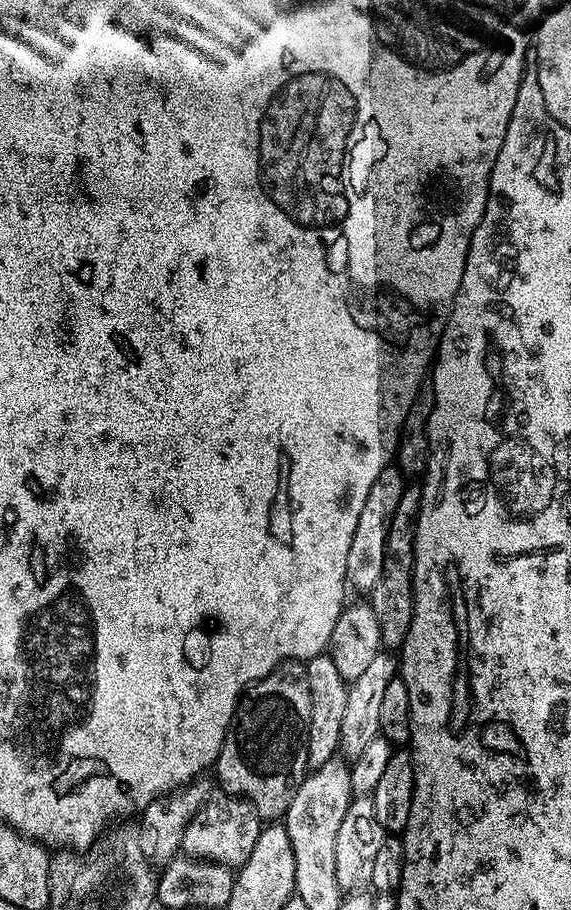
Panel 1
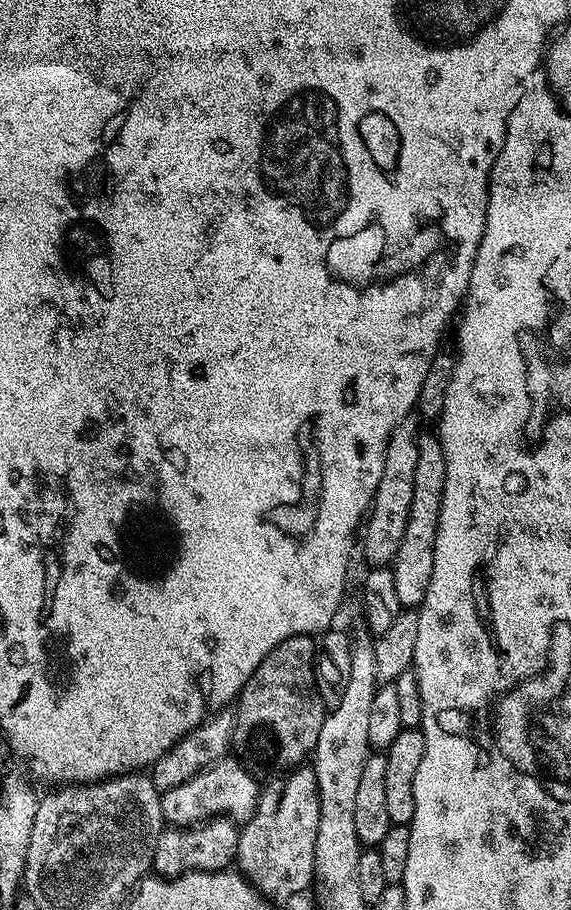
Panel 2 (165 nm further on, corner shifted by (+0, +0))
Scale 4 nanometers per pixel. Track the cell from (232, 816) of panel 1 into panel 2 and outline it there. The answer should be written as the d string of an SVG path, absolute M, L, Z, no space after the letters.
M225 758L214 762L206 770L194 774L194 778L190 778L190 782L182 782L178 786L161 791L160 805L162 806L165 825L173 828L191 828L193 824L210 820L213 816L227 816L230 820L246 822L254 814L260 801L262 788L259 783L256 785L256 780L257 777L249 772L239 759Z

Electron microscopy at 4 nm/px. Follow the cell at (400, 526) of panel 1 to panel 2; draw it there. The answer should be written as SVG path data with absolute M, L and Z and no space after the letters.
M421 431L417 435L418 467L414 470L414 498L410 502L410 518L406 522L406 534L402 538L402 546L398 546L398 554L390 565L394 574L394 590L398 594L401 609L416 610L424 603L426 590L430 586L430 574L434 570L434 538L438 534L438 514L442 506L442 490L446 486L446 458L442 454L439 435Z

